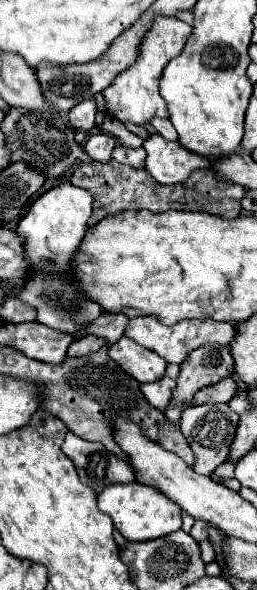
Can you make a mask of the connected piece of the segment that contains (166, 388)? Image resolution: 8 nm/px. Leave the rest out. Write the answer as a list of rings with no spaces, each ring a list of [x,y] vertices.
[[[169,364],[165,376],[159,382],[149,382],[149,384],[141,384],[141,392],[145,394],[145,398],[149,400],[149,404],[153,404],[155,408],[165,410],[171,398],[171,392],[175,388],[179,376],[179,366],[177,364]]]

